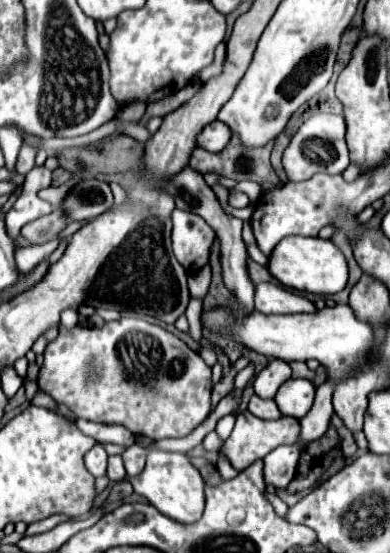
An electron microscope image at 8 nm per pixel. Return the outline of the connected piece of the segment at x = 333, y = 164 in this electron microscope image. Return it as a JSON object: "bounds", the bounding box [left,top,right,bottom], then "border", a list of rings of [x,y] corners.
{"bounds":[283,113,349,181],"border":[[[315,113],[311,115],[299,131],[293,135],[289,147],[283,153],[283,167],[287,171],[289,181],[307,181],[315,173],[329,173],[337,175],[343,173],[349,165],[349,151],[345,143],[345,117],[335,113]]]}

